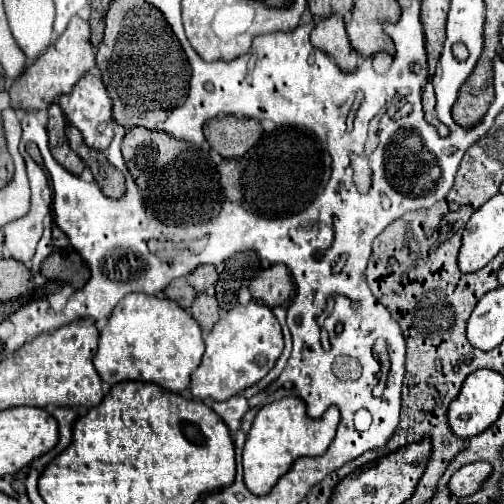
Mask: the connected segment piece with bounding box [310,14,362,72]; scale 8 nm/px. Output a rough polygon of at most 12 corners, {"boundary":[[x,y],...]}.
{"boundary":[[338,14],[322,18],[312,44],[336,64],[356,70],[360,54],[350,46]]}

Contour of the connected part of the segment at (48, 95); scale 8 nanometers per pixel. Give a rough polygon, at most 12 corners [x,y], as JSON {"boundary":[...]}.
{"boundary":[[90,28],[66,32],[10,86],[14,110],[46,110],[94,66]]}

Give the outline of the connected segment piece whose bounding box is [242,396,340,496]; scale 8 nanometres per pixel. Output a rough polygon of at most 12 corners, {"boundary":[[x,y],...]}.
{"boundary":[[298,396],[260,408],[242,454],[246,488],[266,496],[296,458],[320,456],[340,410]]}

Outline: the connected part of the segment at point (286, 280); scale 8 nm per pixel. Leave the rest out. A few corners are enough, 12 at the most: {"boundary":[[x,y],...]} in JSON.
{"boundary":[[282,264],[258,272],[250,294],[270,308],[290,302],[294,284]]}

